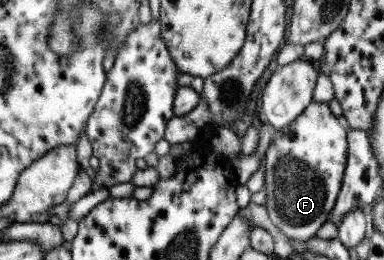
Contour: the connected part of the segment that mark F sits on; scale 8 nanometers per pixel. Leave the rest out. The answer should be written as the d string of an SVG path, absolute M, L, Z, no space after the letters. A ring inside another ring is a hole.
M310 102L300 115L288 125L275 129L275 137L264 152L264 209L274 227L277 227L289 240L306 241L317 235L318 228L326 221L326 214L334 205L339 193L345 168L347 141L344 127L328 110L328 104Z

